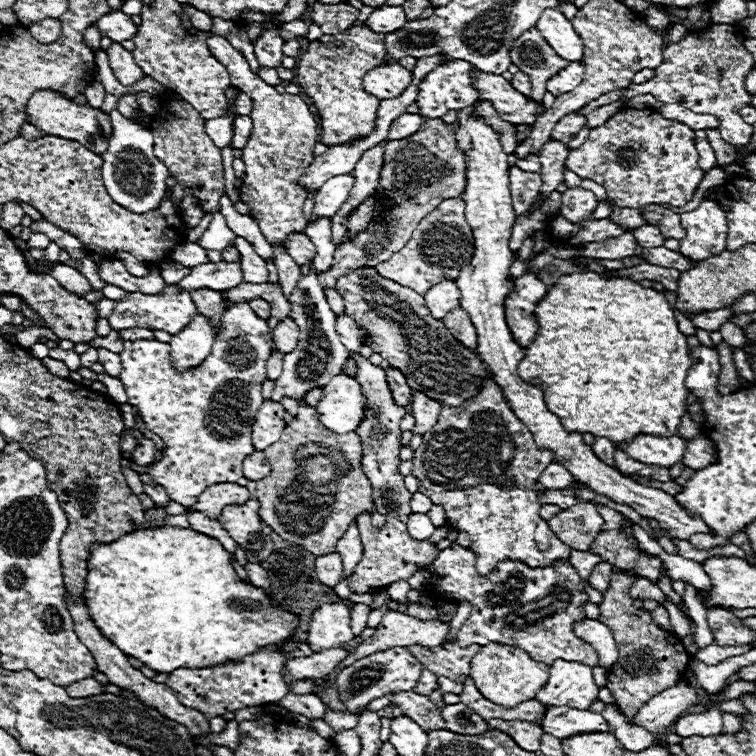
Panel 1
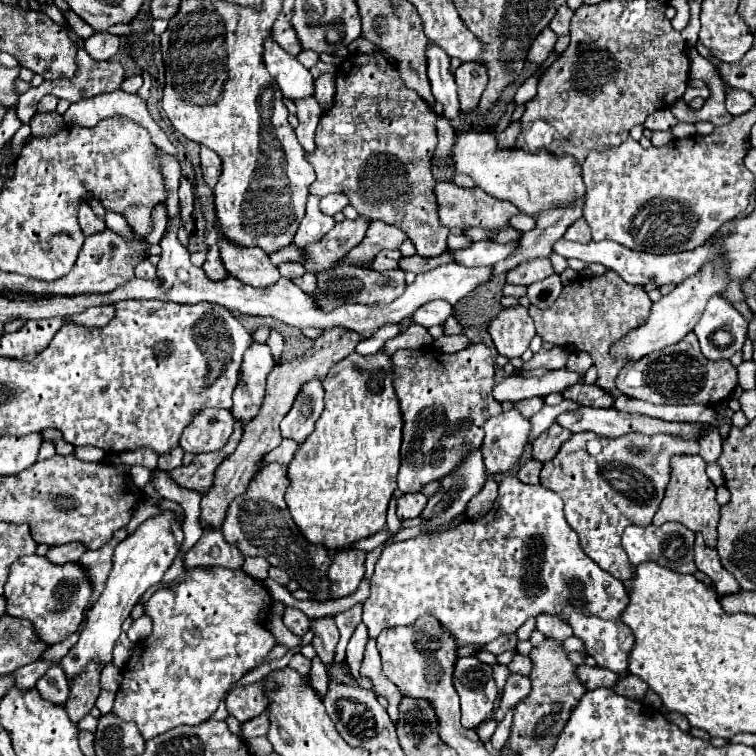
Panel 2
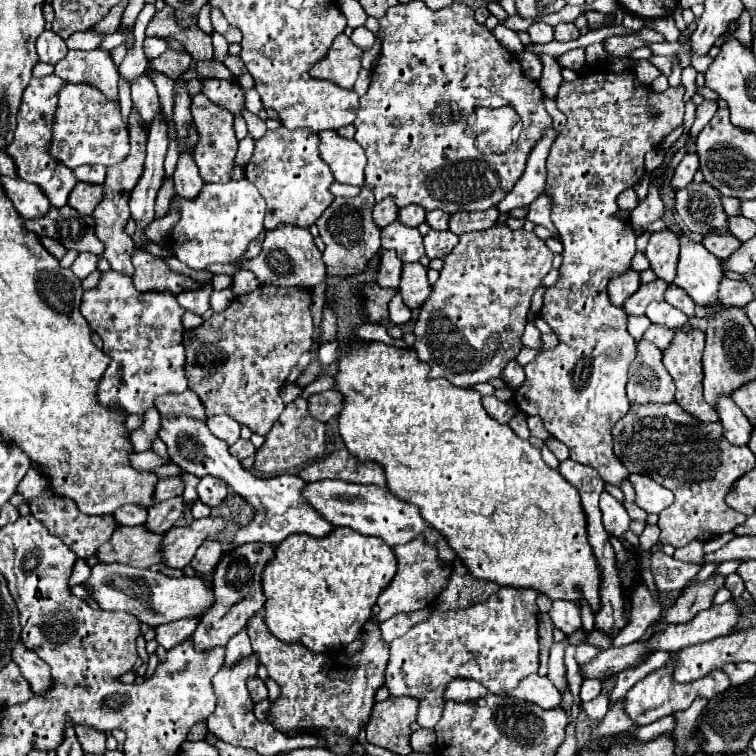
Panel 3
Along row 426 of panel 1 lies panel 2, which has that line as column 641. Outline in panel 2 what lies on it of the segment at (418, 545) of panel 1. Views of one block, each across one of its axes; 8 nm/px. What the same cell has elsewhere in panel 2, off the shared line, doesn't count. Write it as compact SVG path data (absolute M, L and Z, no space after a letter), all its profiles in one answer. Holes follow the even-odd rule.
M694 332L686 334L686 338L674 346L648 354L638 362L628 362L618 378L616 386L624 396L646 400L650 404L702 404L716 406L730 398L734 388L738 386L736 368L728 360L708 362L702 358L698 338Z

